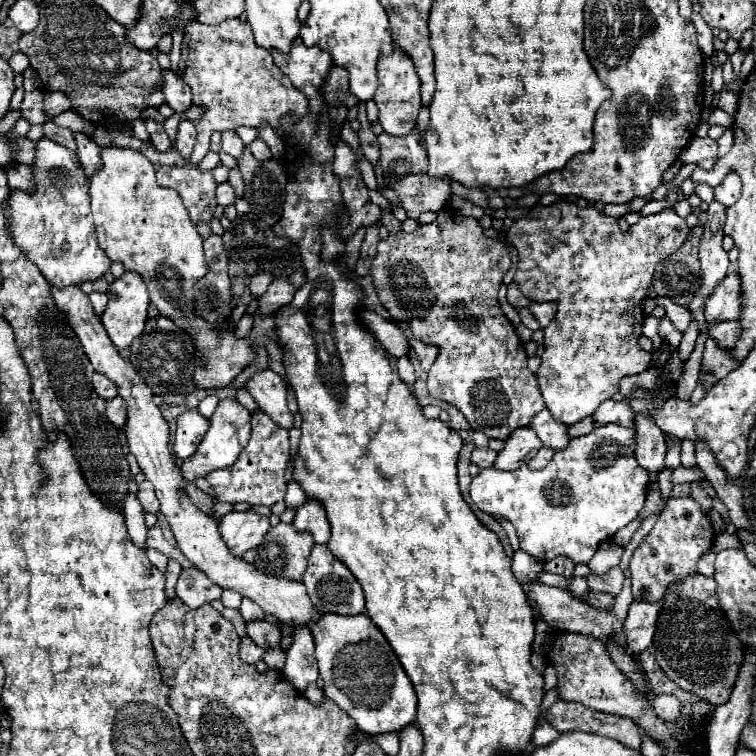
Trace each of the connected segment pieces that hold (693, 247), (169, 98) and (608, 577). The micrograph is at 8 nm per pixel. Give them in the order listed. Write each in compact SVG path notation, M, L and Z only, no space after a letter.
M701 224L689 230L689 236L679 252L673 252L671 256L667 256L667 260L657 264L655 280L651 284L651 296L667 296L681 306L689 304L691 296L695 296L701 284L701 268L697 258L699 236L703 236Z
M161 70L161 84L163 84L165 102L175 112L183 112L191 106L191 90L173 70Z
M621 566L611 568L603 576L593 574L593 572L587 576L587 584L589 584L589 590L591 592L609 592L613 596L617 596L621 592L623 582L625 582L625 572L621 570Z

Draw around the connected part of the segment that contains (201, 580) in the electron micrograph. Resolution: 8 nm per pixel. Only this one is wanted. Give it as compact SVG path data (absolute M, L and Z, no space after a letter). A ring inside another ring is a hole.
M195 566L181 570L175 592L189 608L199 608L215 598L221 598L221 588L217 584L213 584Z

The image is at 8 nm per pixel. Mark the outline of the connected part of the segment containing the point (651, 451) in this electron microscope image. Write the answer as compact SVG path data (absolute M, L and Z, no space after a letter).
M635 412L635 426L637 426L637 446L635 458L641 468L649 472L661 472L665 468L665 438L663 432L657 428L651 416L643 416Z

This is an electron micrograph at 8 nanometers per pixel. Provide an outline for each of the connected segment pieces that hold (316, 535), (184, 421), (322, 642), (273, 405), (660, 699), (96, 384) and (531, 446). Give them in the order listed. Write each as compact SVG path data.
M315 500L305 502L297 510L293 526L297 528L297 532L309 532L317 544L327 544L327 540L329 540L327 516L323 512L323 506L319 506L319 502L315 502Z
M195 408L185 410L177 418L177 430L175 430L175 438L173 438L173 454L181 460L193 456L199 442L205 436L207 428L209 428L209 420L205 420Z
M323 614L321 620L309 624L309 630L315 640L315 656L319 662L319 674L325 682L323 692L327 700L333 700L341 710L345 710L353 720L355 726L367 734L385 734L385 732L399 732L403 726L415 722L417 710L417 696L413 690L411 680L407 678L401 662L397 660L391 644L381 634L381 630L371 622L367 614L357 616L339 616L339 614Z
M269 368L257 370L247 382L247 390L255 398L257 406L281 428L293 428L293 414L287 408L287 386L279 374Z
M659 694L651 700L651 704L655 714L663 720L679 720L681 716L681 702L671 694Z
M99 372L93 374L93 388L95 388L97 396L101 396L101 398L105 398L105 400L117 396L117 388L115 388L115 384L113 384L107 376L103 376L103 374L99 374Z
M517 428L505 440L505 448L497 454L493 466L499 470L517 470L525 466L537 454L539 448L541 448L541 440L533 430Z

